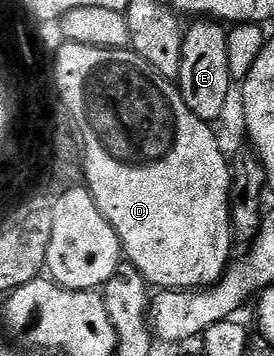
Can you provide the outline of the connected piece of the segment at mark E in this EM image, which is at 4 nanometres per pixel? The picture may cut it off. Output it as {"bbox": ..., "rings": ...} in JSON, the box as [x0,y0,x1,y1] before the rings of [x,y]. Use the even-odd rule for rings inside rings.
{"bbox":[177,22,233,122],"rings":[[[195,22],[190,29],[186,29],[183,37],[183,61],[181,62],[180,76],[177,81],[179,93],[183,95],[185,106],[197,118],[208,122],[216,122],[223,116],[223,111],[227,108],[227,99],[231,96],[233,81],[229,74],[229,46],[227,45],[228,29],[219,22]]]}

